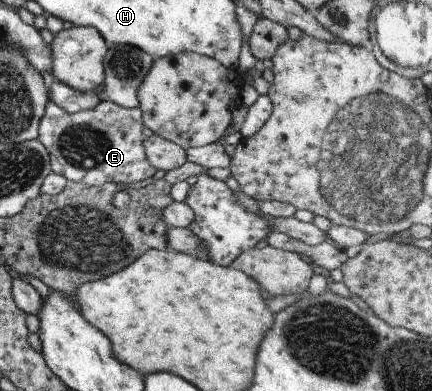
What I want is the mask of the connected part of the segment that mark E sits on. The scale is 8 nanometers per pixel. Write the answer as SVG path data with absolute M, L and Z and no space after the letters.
M48 99L38 125L37 140L46 148L50 170L67 182L89 187L116 183L127 188L128 184L150 178L155 172L142 148L142 125L139 107L124 108L100 101L92 110L68 113Z

